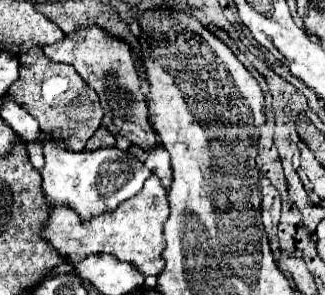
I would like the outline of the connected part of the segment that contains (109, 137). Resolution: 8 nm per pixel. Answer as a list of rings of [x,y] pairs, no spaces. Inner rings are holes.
[[[100,127],[92,137],[90,137],[90,141],[86,143],[86,149],[88,151],[92,151],[92,149],[96,149],[96,147],[104,147],[104,145],[114,145],[116,143],[116,139],[114,139],[114,135],[106,129],[106,127]]]

